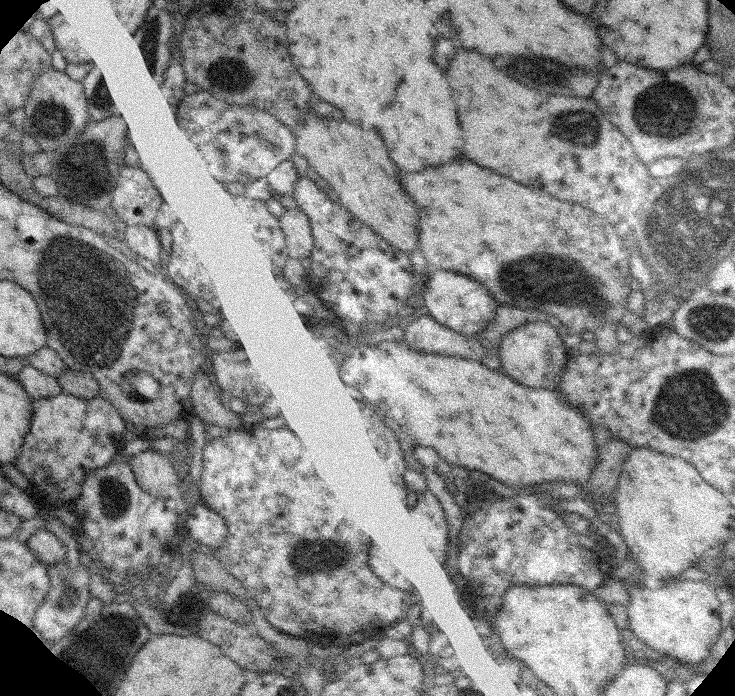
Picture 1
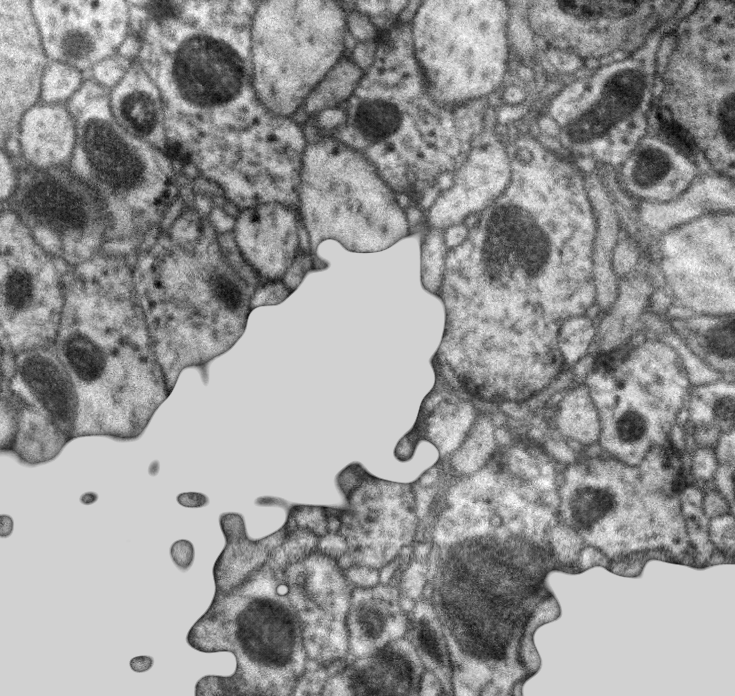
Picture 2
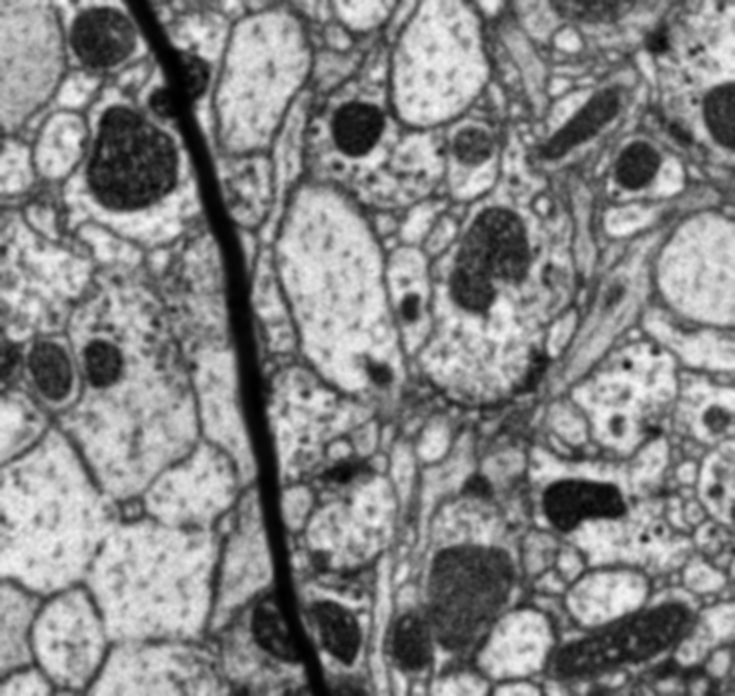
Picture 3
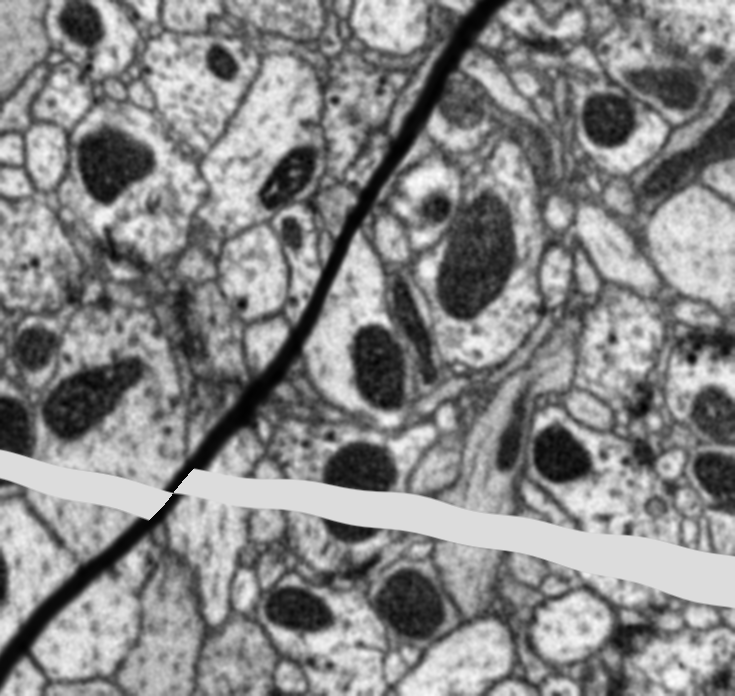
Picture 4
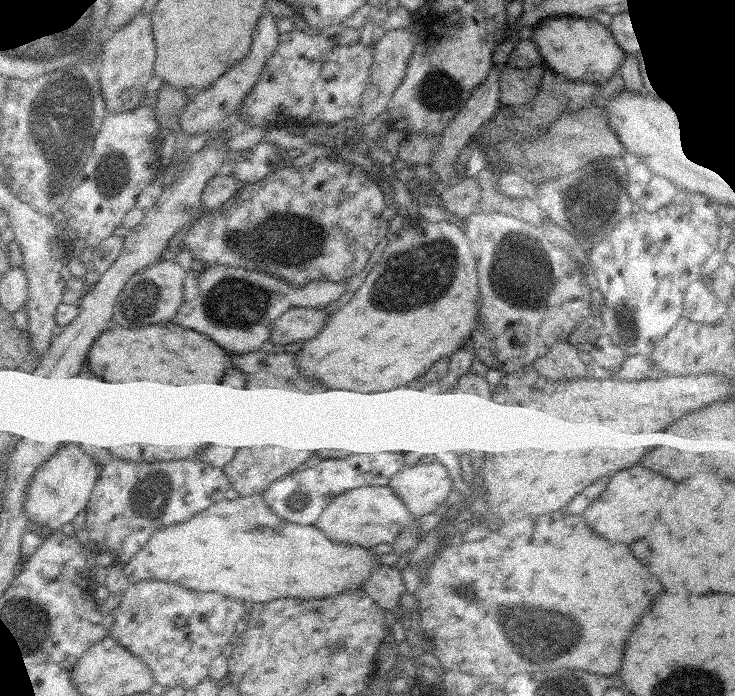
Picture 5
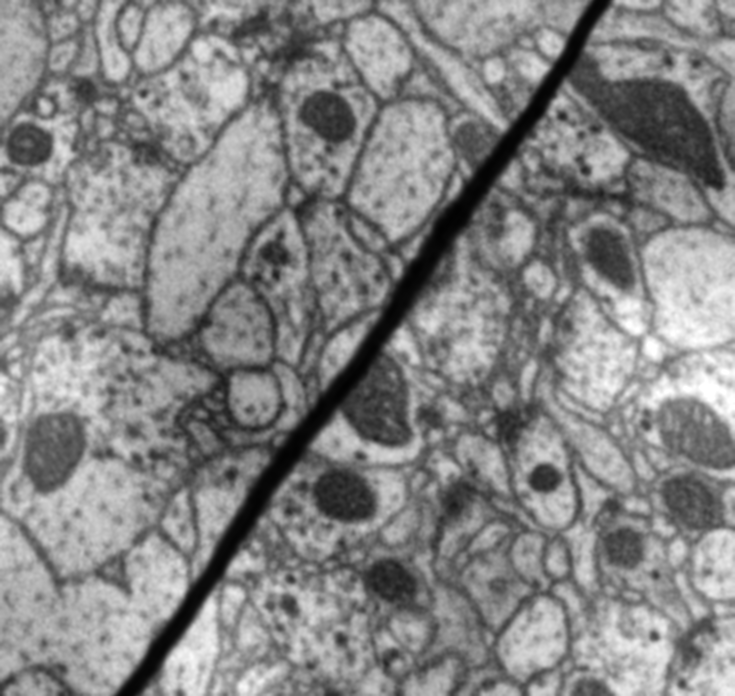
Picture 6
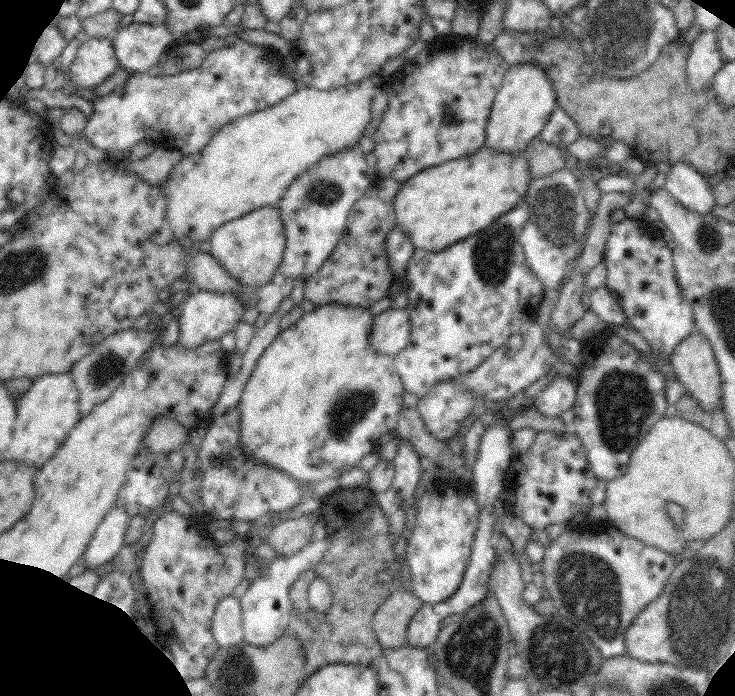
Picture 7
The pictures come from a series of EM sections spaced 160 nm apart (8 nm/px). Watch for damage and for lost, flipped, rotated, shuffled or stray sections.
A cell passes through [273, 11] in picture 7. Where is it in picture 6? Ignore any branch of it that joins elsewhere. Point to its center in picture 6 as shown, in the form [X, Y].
[117, 63]

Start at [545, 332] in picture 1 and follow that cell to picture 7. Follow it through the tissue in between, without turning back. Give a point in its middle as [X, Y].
[250, 248]

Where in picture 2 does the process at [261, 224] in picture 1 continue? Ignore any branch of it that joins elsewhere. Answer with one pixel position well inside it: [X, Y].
[379, 521]

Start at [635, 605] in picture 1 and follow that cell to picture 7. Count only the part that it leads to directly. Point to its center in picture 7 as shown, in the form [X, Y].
[525, 100]

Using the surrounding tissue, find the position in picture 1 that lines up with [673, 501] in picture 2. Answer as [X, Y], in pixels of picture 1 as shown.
[41, 481]

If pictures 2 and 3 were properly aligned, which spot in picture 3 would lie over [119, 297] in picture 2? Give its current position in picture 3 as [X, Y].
[139, 291]

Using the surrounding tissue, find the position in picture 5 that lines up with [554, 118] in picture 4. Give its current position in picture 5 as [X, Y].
[125, 212]

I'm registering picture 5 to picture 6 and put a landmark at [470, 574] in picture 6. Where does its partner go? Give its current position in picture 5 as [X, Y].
[556, 138]

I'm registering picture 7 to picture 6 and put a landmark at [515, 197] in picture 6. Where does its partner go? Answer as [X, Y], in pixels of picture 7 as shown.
[584, 325]

